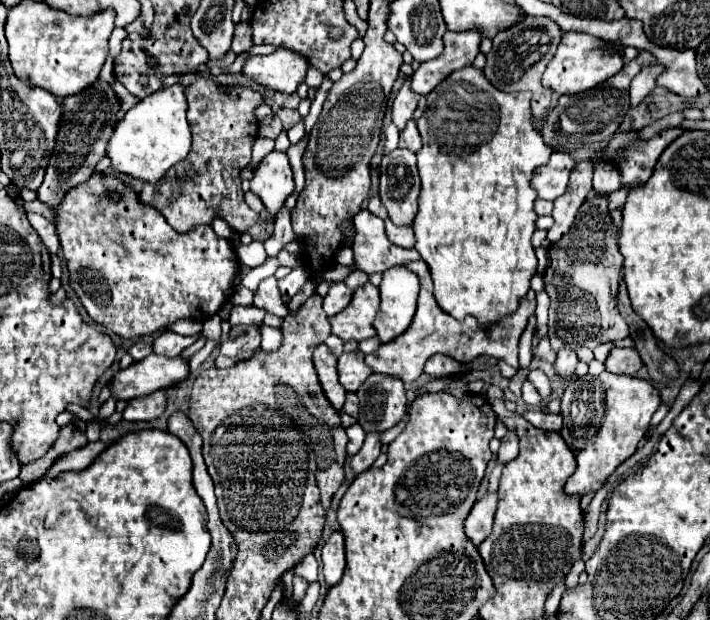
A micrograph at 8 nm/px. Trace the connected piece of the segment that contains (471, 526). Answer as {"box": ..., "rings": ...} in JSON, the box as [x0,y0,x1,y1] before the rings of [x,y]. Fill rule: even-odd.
{"box":[465,491,499,545],"rings":[[[487,491],[483,495],[483,499],[473,505],[471,513],[465,519],[465,533],[475,545],[479,545],[491,533],[493,515],[497,509],[497,499],[499,499],[497,491]]]}

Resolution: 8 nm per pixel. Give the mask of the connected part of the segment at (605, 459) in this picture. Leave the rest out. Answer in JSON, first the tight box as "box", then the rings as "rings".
{"box":[561,371,659,495],"rings":[[[603,371],[599,377],[585,375],[571,381],[561,397],[561,437],[575,453],[577,471],[569,477],[565,491],[585,495],[597,491],[619,463],[629,459],[648,430],[657,407],[659,391],[645,379]]]}

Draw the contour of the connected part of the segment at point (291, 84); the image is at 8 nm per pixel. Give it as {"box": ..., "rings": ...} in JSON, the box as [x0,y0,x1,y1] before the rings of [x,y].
{"box":[243,49,309,93],"rings":[[[277,49],[271,55],[251,55],[243,63],[243,75],[263,87],[295,93],[297,85],[305,79],[309,63],[303,55],[289,49]]]}

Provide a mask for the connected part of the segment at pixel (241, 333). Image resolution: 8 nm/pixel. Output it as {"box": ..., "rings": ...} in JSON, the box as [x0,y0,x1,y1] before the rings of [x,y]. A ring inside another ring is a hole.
{"box":[219,325,261,357],"rings":[[[233,325],[227,339],[219,343],[219,351],[221,355],[235,357],[239,353],[259,351],[259,343],[261,343],[261,335],[257,325]]]}

